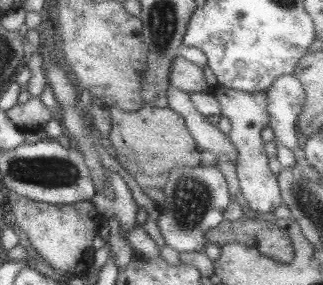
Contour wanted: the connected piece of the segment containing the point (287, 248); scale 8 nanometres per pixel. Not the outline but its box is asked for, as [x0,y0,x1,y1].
[204,215,294,263]

